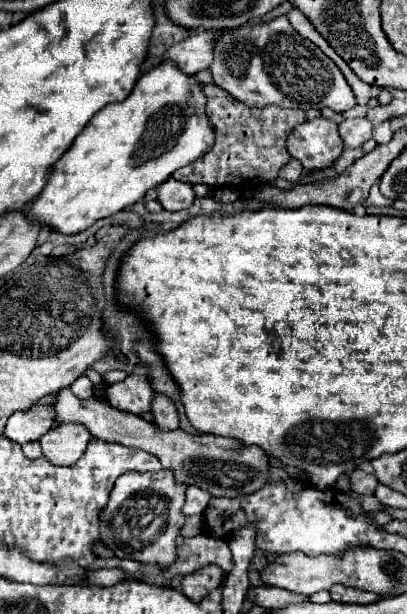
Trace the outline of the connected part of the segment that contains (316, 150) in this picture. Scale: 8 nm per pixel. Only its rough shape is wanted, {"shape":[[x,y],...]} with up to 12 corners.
{"shape":[[308,119],[288,135],[304,171],[332,167],[344,143],[332,119]]}

